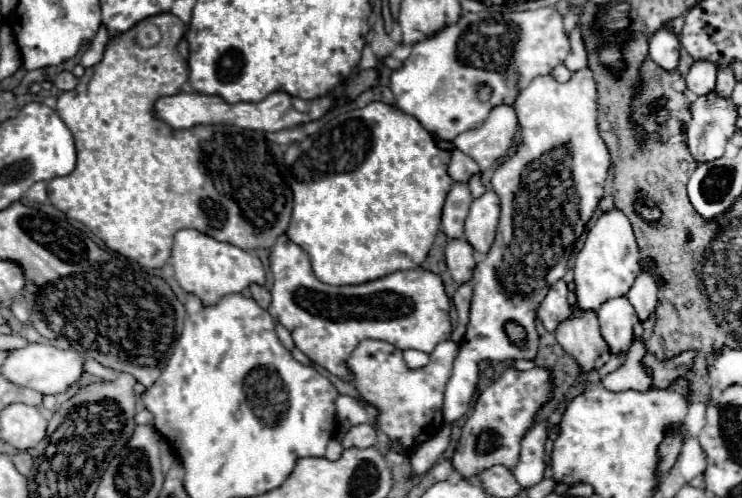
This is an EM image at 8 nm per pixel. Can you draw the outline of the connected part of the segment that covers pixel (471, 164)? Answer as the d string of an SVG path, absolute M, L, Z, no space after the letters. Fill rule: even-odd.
M454 149L452 151L452 157L450 157L450 163L448 163L448 175L454 179L454 181L468 181L474 173L478 173L478 163L468 157L466 153L462 153L460 149Z

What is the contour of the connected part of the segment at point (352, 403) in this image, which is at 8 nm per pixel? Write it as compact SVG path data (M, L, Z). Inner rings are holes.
M340 395L336 399L336 417L342 427L350 429L360 423L374 423L374 419L378 417L378 409L374 409L374 405L370 403L362 403L356 397Z

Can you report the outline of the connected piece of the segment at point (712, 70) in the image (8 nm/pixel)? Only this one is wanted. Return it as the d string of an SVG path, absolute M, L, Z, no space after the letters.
M694 61L688 77L686 87L696 95L706 95L716 87L716 65L710 61Z

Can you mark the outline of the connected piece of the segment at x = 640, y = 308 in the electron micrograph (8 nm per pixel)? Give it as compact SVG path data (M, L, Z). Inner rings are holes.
M642 261L640 275L636 277L634 285L628 291L628 299L632 307L636 309L640 321L644 321L650 313L654 313L656 293L658 289L656 289L656 279L654 279L654 265L650 265L650 261Z

